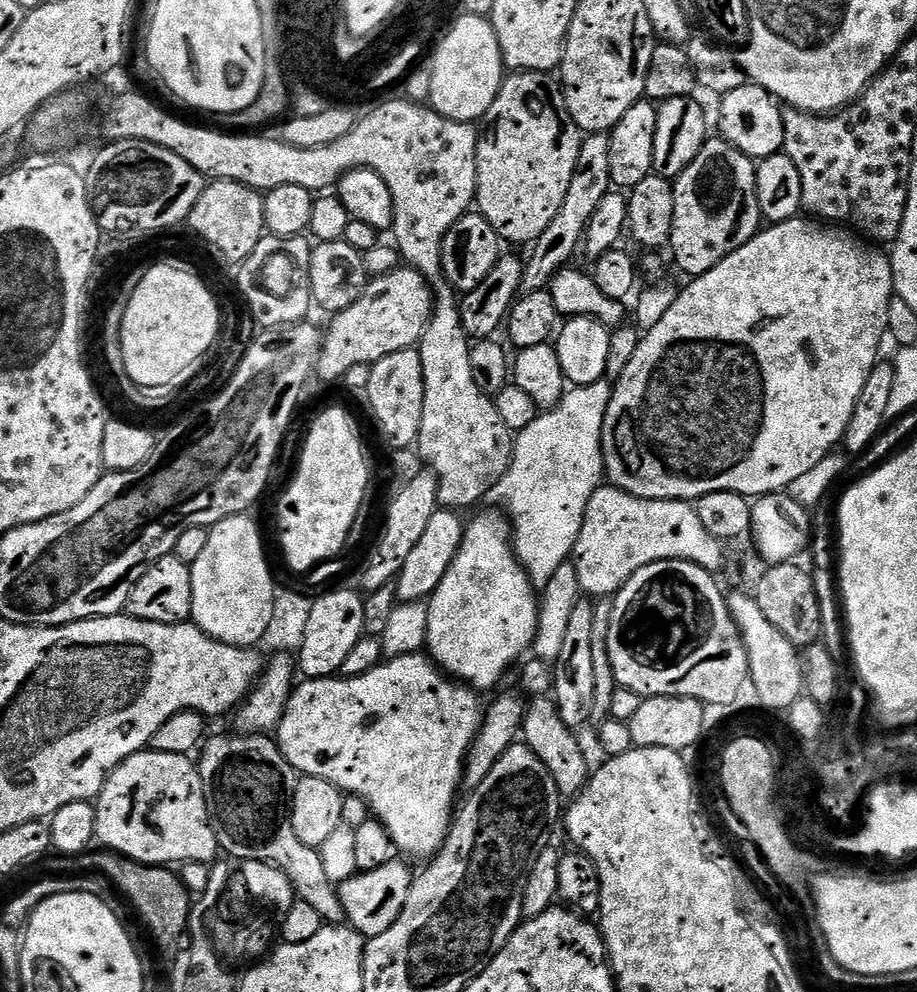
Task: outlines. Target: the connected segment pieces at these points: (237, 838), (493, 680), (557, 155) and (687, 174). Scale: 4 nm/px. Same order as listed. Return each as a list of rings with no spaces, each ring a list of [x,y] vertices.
[[[227,734],[216,736],[203,745],[199,753],[198,767],[202,778],[202,794],[206,798],[206,810],[216,835],[216,843],[236,859],[236,862],[256,861],[272,864],[282,870],[290,883],[293,893],[299,899],[310,902],[311,908],[318,910],[325,925],[340,926],[345,923],[342,902],[337,885],[326,878],[322,858],[317,849],[298,842],[298,834],[292,829],[292,792],[296,788],[297,773],[288,764],[288,759],[280,753],[280,745],[268,734]]]
[[[499,511],[496,512],[484,512],[472,521],[467,521],[464,540],[456,551],[454,562],[450,562],[446,578],[442,578],[427,601],[427,655],[435,661],[441,672],[473,690],[494,687],[503,678],[504,671],[512,663],[515,665],[525,655],[523,652],[527,653],[531,649],[532,641],[536,639],[538,592],[528,581],[527,572],[515,556],[509,521]]]
[[[517,72],[505,75],[498,98],[486,110],[478,128],[476,142],[476,198],[480,215],[498,230],[501,241],[531,246],[544,233],[546,226],[562,210],[574,166],[578,166],[578,150],[582,133],[566,110],[564,93],[557,81],[546,72]]]
[[[709,138],[704,141],[702,150],[698,150],[694,162],[690,162],[690,166],[686,166],[686,170],[682,170],[682,174],[676,177],[672,189],[674,190],[674,226],[672,227],[670,253],[672,252],[677,266],[688,275],[688,278],[695,278],[706,274],[711,268],[718,266],[718,262],[722,262],[734,250],[738,250],[746,242],[750,242],[752,237],[761,231],[762,217],[760,215],[760,207],[758,206],[758,194],[756,193],[756,164],[751,156],[742,154],[742,150],[730,146],[730,142],[726,142],[722,138]]]

